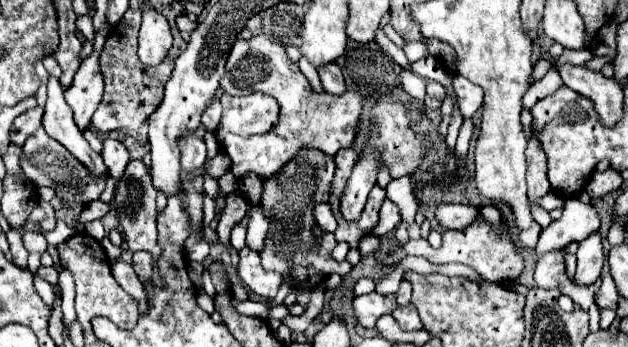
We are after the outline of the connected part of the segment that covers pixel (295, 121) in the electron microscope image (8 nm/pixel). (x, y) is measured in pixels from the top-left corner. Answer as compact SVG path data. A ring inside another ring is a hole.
M254 36L250 40L236 40L228 62L226 74L220 82L222 90L232 96L244 96L250 92L266 92L274 96L280 104L280 122L264 136L226 136L224 150L232 158L232 172L240 180L246 174L254 172L260 178L274 176L288 160L292 160L302 146L318 148L326 154L336 154L342 148L350 148L354 142L354 128L358 124L364 98L346 90L342 96L334 96L330 92L316 92L306 76L300 72L298 64L288 60L284 46L272 42L266 36Z

